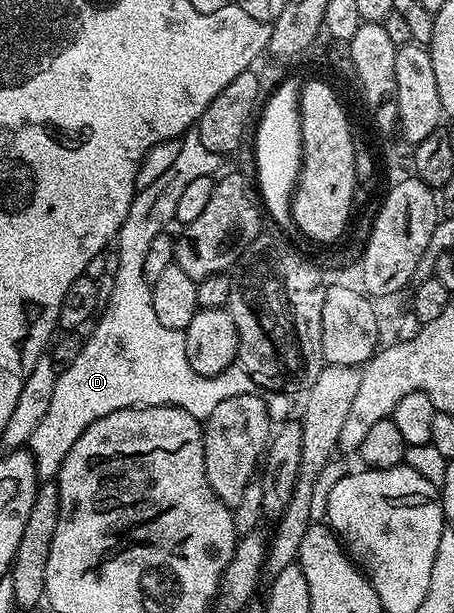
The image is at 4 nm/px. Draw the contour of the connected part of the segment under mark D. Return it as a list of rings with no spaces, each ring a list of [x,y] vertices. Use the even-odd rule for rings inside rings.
[[[195,129],[187,132],[179,140],[180,148],[172,159],[172,164],[153,181],[149,187],[141,186],[132,198],[130,213],[126,213],[126,221],[122,221],[122,229],[114,240],[117,249],[116,255],[120,260],[115,260],[114,274],[116,284],[114,293],[110,293],[110,301],[103,308],[102,314],[95,320],[91,328],[92,336],[84,339],[84,348],[74,360],[70,369],[59,372],[54,385],[54,397],[50,397],[50,409],[46,409],[46,417],[38,421],[38,429],[34,429],[30,450],[32,459],[36,463],[36,478],[40,481],[52,481],[60,474],[60,466],[70,453],[74,441],[94,425],[96,419],[106,417],[115,411],[130,409],[131,407],[181,407],[186,413],[190,413],[196,419],[207,421],[210,413],[222,405],[222,401],[230,401],[230,397],[249,394],[254,384],[244,368],[239,365],[227,367],[217,375],[203,375],[198,373],[190,365],[190,357],[186,357],[186,341],[182,331],[166,329],[158,316],[154,314],[154,301],[152,300],[152,285],[144,277],[146,269],[146,253],[150,250],[150,244],[154,237],[165,234],[164,227],[170,224],[176,217],[176,202],[182,197],[186,185],[198,177],[207,175],[215,176],[216,170],[222,163],[221,156],[210,153],[206,145],[202,145],[202,137]]]

